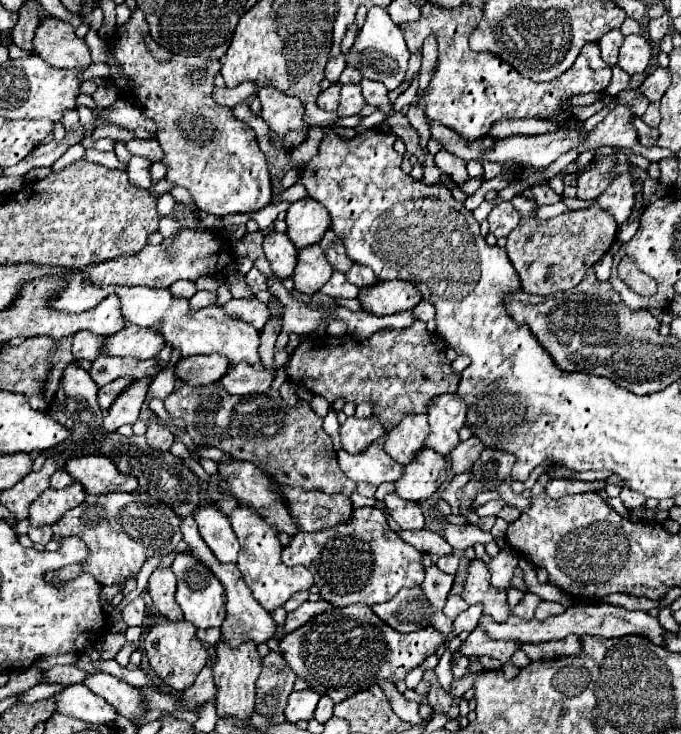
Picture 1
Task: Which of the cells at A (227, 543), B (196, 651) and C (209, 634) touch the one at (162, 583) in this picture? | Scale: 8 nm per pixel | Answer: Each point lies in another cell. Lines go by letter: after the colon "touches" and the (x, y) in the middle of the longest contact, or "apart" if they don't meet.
A: apart
B: touches (168, 618)
C: apart

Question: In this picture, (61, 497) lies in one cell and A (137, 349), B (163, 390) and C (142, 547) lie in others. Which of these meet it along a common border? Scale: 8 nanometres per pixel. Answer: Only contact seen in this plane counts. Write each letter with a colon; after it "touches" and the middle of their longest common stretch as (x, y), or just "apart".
A: apart
B: apart
C: touches (70, 509)

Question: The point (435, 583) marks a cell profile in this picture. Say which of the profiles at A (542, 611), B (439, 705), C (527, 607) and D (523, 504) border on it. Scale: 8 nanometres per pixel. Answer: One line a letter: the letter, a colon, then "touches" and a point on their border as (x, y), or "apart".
A: apart
B: apart
C: apart
D: apart

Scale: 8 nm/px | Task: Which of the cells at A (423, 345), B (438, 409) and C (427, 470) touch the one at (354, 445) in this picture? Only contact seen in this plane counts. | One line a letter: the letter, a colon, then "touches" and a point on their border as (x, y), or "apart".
A: touches (379, 421)
B: apart
C: apart

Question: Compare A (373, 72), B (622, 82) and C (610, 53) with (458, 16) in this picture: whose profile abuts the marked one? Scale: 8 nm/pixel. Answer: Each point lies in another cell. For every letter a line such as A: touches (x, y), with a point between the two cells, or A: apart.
A: touches (404, 39)
B: touches (610, 79)
C: touches (601, 55)

